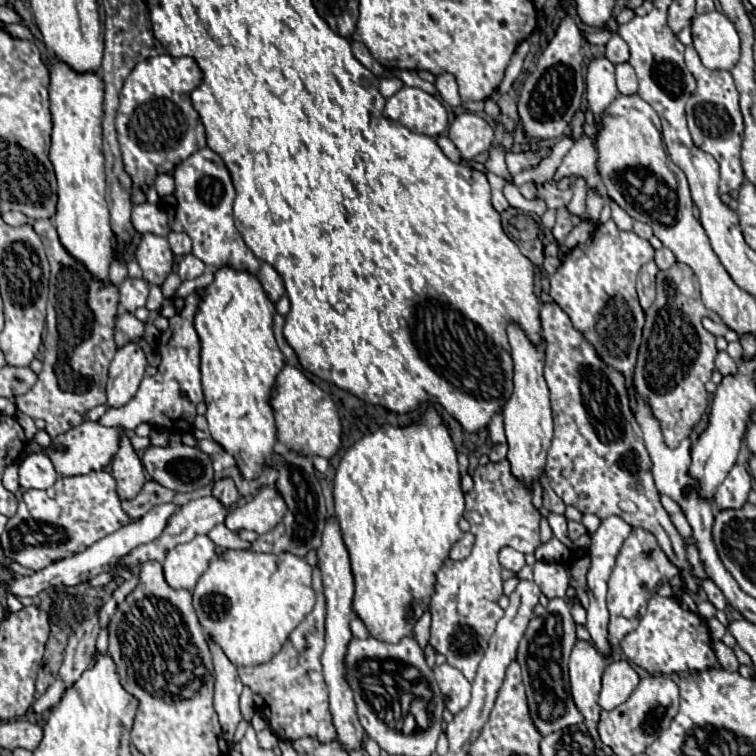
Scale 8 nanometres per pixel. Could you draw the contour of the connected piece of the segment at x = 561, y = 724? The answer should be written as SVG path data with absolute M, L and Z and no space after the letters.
M551 599L545 615L543 625L539 631L527 631L527 635L521 639L517 649L517 663L523 669L523 683L527 687L527 701L529 711L533 717L533 723L543 735L549 735L553 731L565 729L575 723L583 723L583 715L579 713L577 705L571 697L569 687L569 653L575 645L575 621L569 613L569 605L565 599Z

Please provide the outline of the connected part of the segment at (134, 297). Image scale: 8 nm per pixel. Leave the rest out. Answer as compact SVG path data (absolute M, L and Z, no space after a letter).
M127 277L119 287L119 303L133 313L139 307L145 307L149 295L149 283L145 279L131 279Z

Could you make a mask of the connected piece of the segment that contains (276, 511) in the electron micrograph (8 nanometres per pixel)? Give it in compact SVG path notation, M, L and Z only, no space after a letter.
M263 487L249 503L229 513L225 525L233 533L247 529L263 535L271 531L283 519L283 515L285 515L283 497L277 493L275 487Z

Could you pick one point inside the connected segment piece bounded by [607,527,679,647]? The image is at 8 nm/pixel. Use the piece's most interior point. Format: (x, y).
(641, 567)

